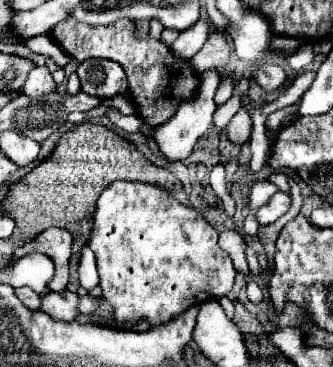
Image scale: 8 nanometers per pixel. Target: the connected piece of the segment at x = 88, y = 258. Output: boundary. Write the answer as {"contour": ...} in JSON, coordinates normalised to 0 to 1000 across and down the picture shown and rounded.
{"contour":[[[252,670],[252,681],[246,681],[234,747],[240,747],[240,774],[246,774],[258,790],[276,790],[276,785],[294,779],[288,708],[282,708],[282,692],[276,692],[276,681],[270,681],[264,670]]]}

